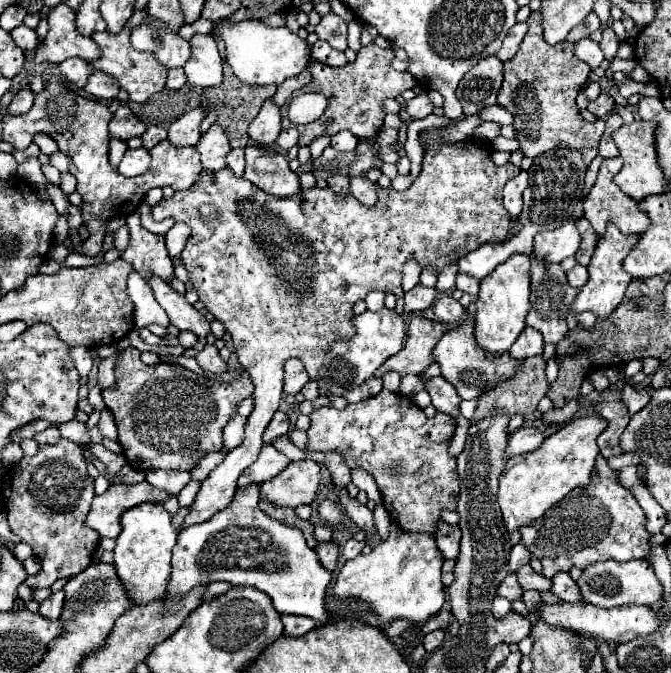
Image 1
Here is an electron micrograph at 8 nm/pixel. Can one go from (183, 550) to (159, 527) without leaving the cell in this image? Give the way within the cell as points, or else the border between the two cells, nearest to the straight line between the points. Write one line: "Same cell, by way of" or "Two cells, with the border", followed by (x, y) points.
Two cells, with the border (163, 598), (165, 597), (168, 581), (170, 580), (171, 560), (173, 555), (172, 551), (174, 545), (176, 544), (179, 530)

